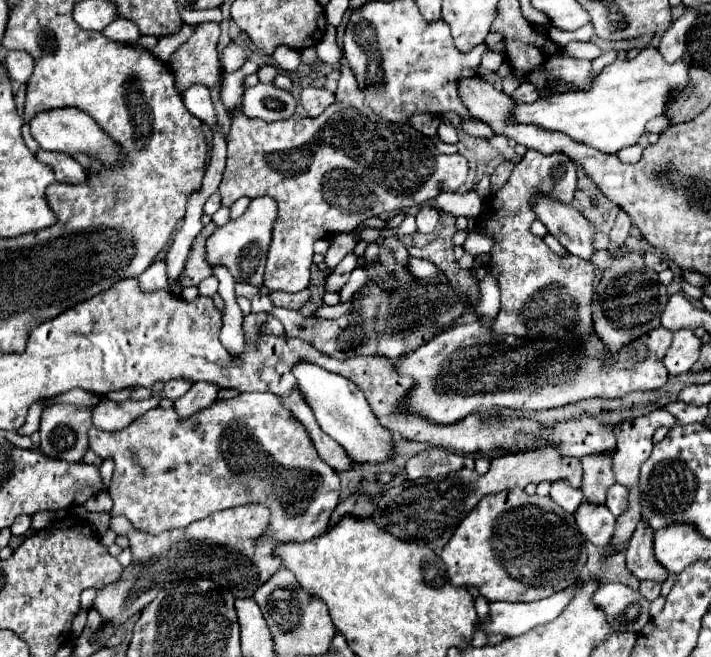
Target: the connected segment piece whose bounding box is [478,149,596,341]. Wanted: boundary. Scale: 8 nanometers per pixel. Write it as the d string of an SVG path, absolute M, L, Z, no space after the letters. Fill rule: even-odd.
M528 149L528 153L522 157L522 161L514 167L508 183L494 195L486 199L484 213L478 217L478 229L486 235L490 235L496 245L492 249L492 263L488 265L488 273L498 275L500 293L502 293L502 305L494 319L494 331L500 335L518 335L518 337L530 337L530 339L574 339L578 335L586 337L592 333L592 313L590 305L594 299L594 277L596 269L590 261L584 261L574 255L560 257L556 255L542 239L530 233L530 223L536 219L534 211L530 209L530 195L534 189L544 189L550 197L556 197L562 203L572 203L574 191L576 191L576 171L578 165L566 157L564 153L552 153L544 155L536 149Z

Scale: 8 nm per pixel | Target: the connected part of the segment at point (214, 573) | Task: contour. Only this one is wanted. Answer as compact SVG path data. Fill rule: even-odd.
M260 503L216 511L206 519L190 523L182 529L164 531L162 535L146 535L136 531L124 515L112 517L110 529L114 529L118 535L130 537L130 549L134 559L116 583L98 591L92 607L100 613L104 623L120 627L124 621L128 621L128 617L140 613L156 597L164 583L178 577L202 577L228 589L242 587L242 593L234 593L234 597L252 597L256 589L282 567L282 559L274 555L278 543L274 539L262 537L268 523L270 509Z

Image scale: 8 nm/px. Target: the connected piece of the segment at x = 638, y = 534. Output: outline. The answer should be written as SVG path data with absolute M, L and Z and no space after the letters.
M638 523L632 535L632 541L628 543L628 549L626 549L626 565L640 581L664 583L670 577L670 573L654 557L652 535L654 531L648 531L644 523Z

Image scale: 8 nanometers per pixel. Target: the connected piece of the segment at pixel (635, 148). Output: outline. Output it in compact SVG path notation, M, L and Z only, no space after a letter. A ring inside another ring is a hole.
M632 145L632 147L624 147L618 151L618 157L624 163L636 163L642 159L642 147L640 145Z

